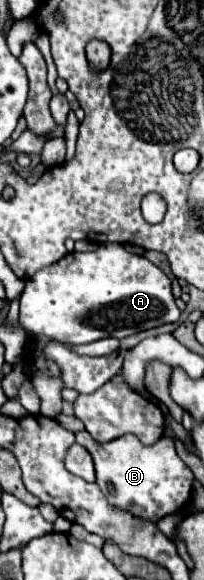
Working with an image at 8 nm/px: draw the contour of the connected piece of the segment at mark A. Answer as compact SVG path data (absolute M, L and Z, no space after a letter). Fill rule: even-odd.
M105 243L89 253L67 253L59 263L39 269L33 277L27 279L27 285L21 293L21 327L31 335L45 335L55 341L79 345L93 343L103 337L123 339L137 331L159 327L163 323L173 323L179 319L179 307L171 293L169 277L153 265L143 255L129 253L119 243Z

